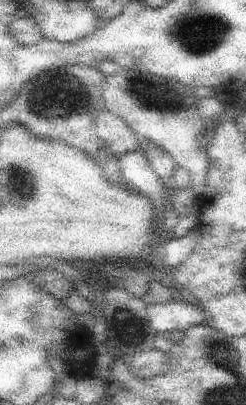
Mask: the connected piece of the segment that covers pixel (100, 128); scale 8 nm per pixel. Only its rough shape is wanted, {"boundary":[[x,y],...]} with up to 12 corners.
{"boundary":[[106,107],[97,135],[117,156],[139,148],[135,132]]}

